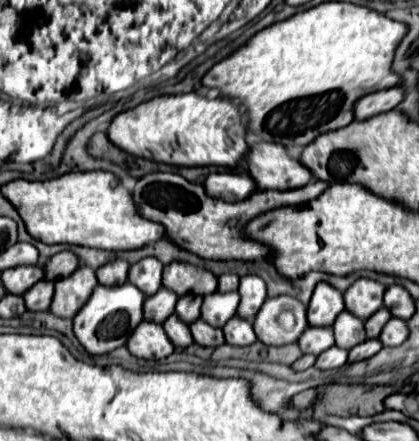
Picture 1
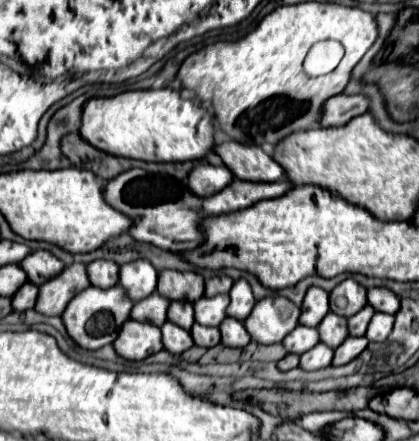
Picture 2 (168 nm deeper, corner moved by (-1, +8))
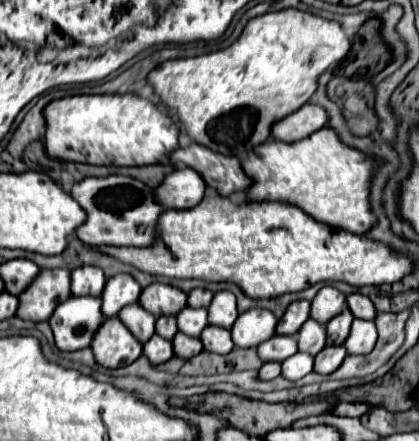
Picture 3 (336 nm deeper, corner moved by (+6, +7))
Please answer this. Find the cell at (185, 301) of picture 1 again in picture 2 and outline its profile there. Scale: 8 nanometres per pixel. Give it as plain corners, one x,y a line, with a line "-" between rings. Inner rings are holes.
174,300
168,308
168,320
190,330
194,324
194,308
190,302
182,302
182,300

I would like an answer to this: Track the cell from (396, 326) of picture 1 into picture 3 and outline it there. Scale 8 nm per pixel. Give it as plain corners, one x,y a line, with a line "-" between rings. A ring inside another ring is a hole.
355,319
351,325
351,333
345,341
345,349
349,355
367,355
367,353
371,353
375,341
377,341
375,323

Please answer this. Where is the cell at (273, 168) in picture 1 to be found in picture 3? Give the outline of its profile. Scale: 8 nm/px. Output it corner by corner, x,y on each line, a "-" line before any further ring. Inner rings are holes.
191,143
185,149
175,149
169,155
169,163
175,167
191,167
203,175
207,187
213,187
217,195
229,197
249,189
251,179
243,173
237,157
227,157
205,149
203,145

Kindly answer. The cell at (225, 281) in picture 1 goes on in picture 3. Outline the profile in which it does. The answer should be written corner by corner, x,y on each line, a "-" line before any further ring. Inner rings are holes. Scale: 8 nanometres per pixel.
193,289
189,295
187,295
187,305
189,307
207,307
213,299
213,293
207,291
207,289

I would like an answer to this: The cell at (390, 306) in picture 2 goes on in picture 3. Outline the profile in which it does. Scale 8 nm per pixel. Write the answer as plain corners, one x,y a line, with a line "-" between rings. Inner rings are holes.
361,293
347,295
347,307
351,309
353,317
357,317
357,319
373,319
377,315
373,303
369,301
369,297
365,297

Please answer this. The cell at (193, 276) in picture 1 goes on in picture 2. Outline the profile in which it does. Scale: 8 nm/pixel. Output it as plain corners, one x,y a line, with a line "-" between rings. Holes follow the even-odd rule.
162,270
158,276
158,292
168,300
196,302
204,294
204,276
198,272

